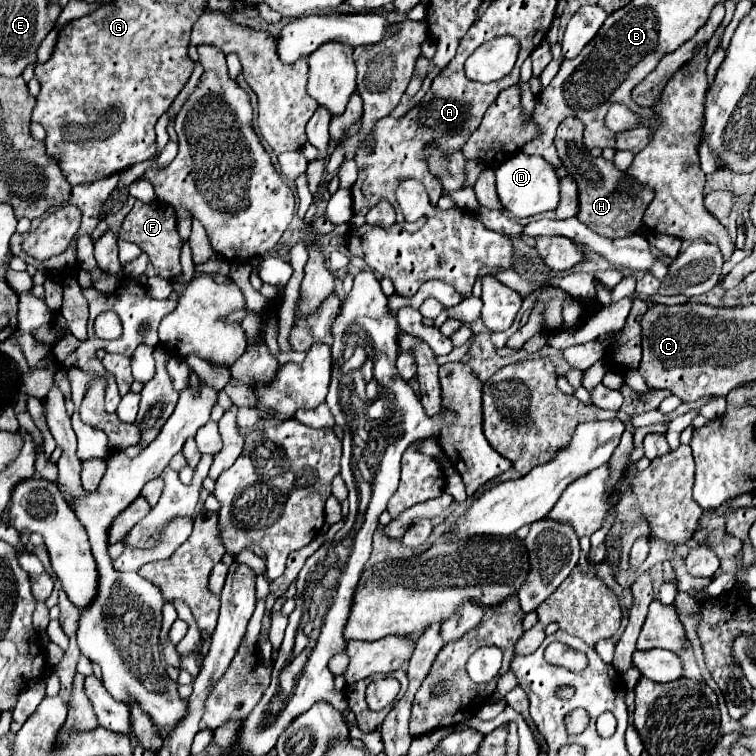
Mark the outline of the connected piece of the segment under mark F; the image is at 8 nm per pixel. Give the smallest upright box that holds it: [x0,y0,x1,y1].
[118,201,182,281]

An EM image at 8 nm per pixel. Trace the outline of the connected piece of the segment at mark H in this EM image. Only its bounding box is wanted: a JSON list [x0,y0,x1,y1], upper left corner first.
[554,117,654,239]

